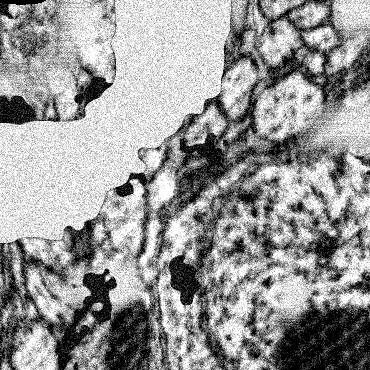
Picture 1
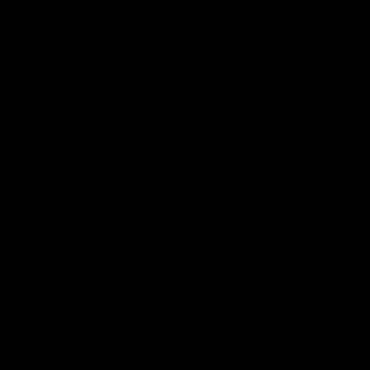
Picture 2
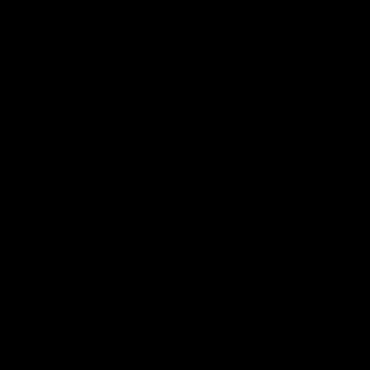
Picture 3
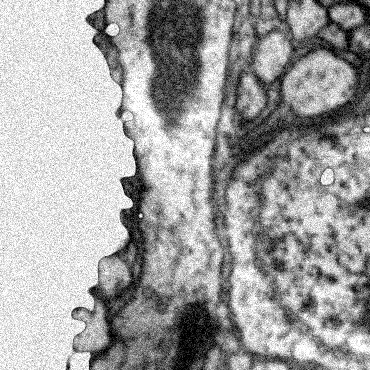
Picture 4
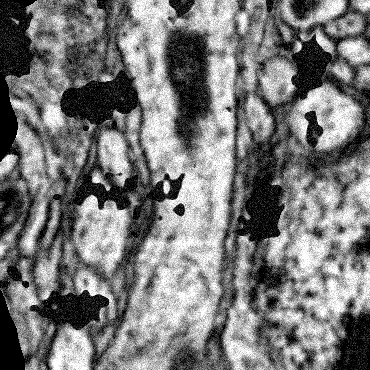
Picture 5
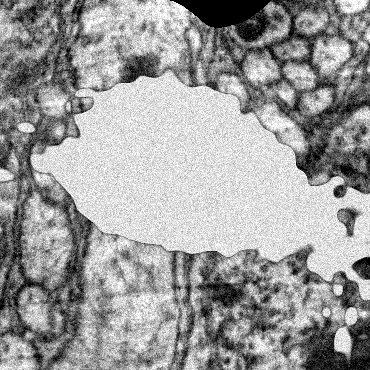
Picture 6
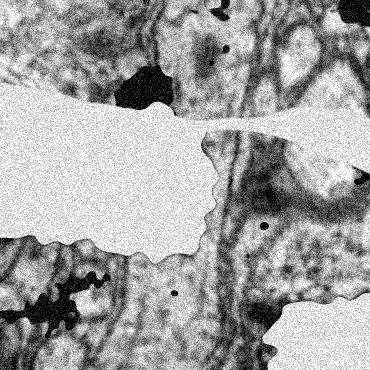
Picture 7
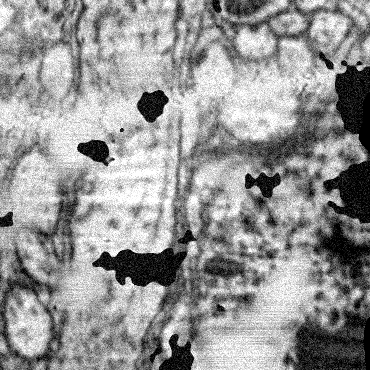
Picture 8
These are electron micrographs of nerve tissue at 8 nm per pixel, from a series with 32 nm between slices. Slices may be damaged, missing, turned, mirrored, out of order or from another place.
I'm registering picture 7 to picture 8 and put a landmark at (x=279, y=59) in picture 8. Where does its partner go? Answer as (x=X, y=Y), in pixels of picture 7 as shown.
(x=366, y=32)

